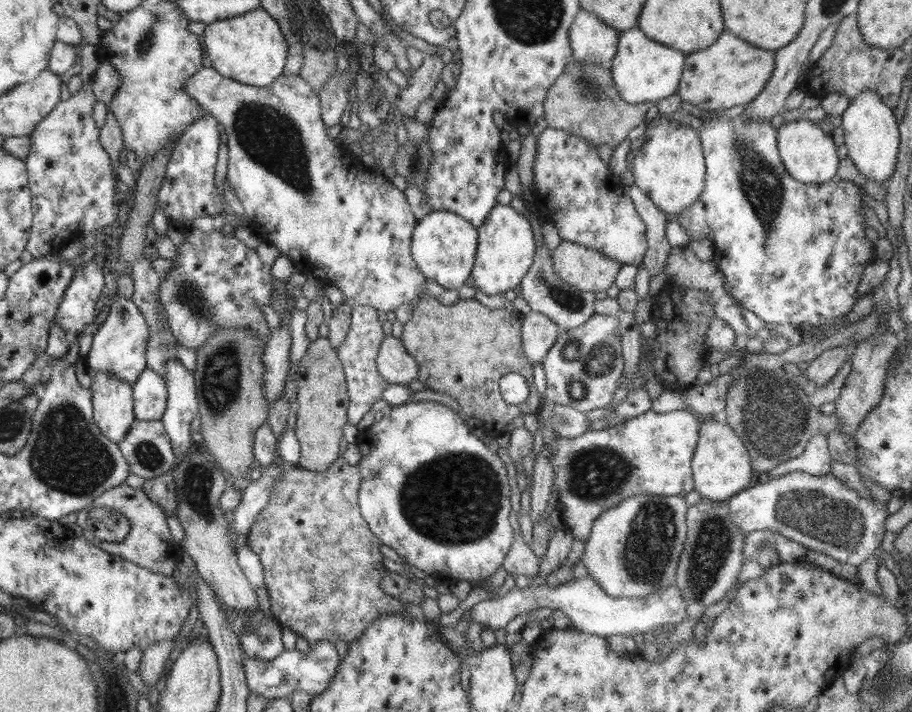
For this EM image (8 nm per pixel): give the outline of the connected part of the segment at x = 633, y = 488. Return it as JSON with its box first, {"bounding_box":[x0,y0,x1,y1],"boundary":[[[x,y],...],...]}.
{"bounding_box":[549,409,699,540],"boundary":[[[652,409],[648,410],[644,414],[626,419],[614,425],[613,427],[607,427],[602,430],[592,430],[586,431],[584,434],[577,436],[576,438],[562,438],[559,437],[558,440],[551,442],[549,446],[550,449],[550,464],[554,469],[554,482],[553,490],[558,492],[560,513],[562,514],[562,524],[565,530],[572,533],[576,538],[581,538],[586,540],[591,535],[591,528],[594,520],[597,519],[598,515],[601,515],[605,510],[615,507],[616,504],[620,503],[621,500],[634,495],[656,495],[656,496],[681,496],[684,497],[688,492],[693,490],[693,472],[691,469],[691,461],[694,454],[694,449],[696,448],[699,439],[699,422],[690,410],[677,410],[669,413],[659,413],[654,412]]]}

